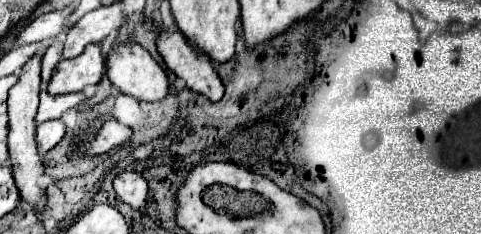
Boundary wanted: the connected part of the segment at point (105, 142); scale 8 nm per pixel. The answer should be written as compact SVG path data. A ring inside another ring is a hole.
M107 119L107 121L103 121L103 125L95 133L95 137L89 141L83 141L81 147L77 147L75 151L79 155L101 155L101 153L107 153L109 149L113 149L121 143L127 143L129 139L131 139L129 127L121 125L115 119Z

